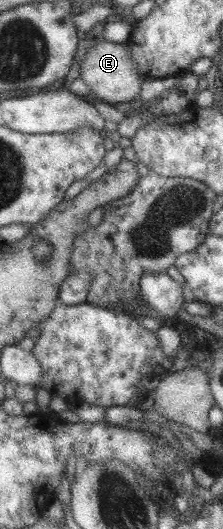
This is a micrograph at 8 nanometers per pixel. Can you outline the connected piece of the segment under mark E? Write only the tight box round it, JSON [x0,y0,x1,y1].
[79,37,145,104]

